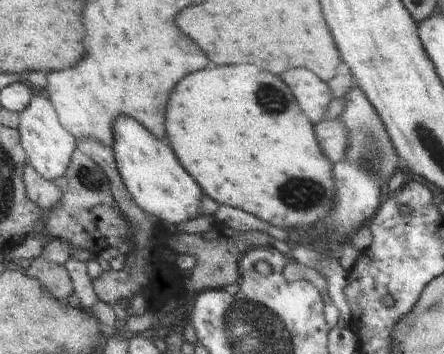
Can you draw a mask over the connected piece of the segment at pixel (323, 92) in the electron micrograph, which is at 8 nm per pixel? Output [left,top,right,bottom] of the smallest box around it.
[282,68,334,123]

